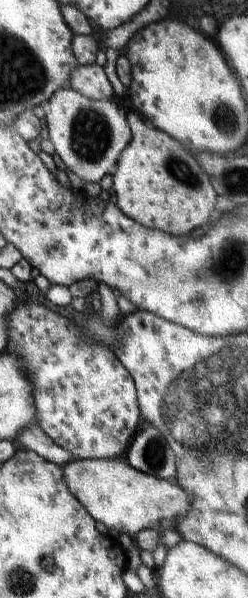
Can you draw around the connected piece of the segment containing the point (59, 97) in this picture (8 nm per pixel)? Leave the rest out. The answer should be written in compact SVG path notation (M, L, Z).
M58 89L46 105L49 139L55 153L80 180L99 183L106 174L117 170L122 151L129 145L132 135L126 113L112 100L97 101L85 97L77 90Z

